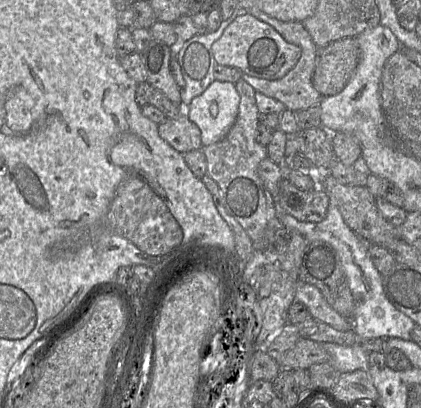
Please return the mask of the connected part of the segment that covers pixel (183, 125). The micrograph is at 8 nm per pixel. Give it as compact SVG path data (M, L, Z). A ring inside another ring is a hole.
M185 113L177 118L166 119L158 125L158 133L171 147L185 154L191 150L201 149L201 131Z

